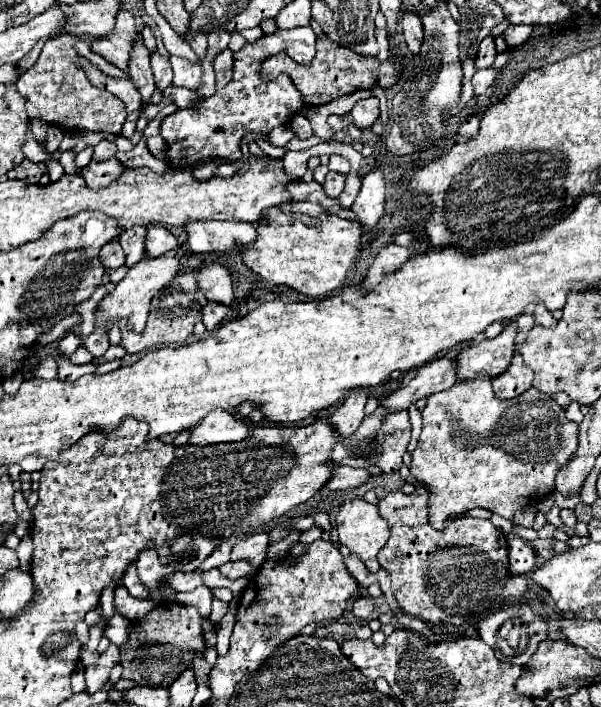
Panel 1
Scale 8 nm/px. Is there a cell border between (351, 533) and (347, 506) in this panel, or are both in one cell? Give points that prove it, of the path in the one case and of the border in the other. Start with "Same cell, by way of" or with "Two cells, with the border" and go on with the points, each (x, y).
Same cell, by way of (348, 520)

